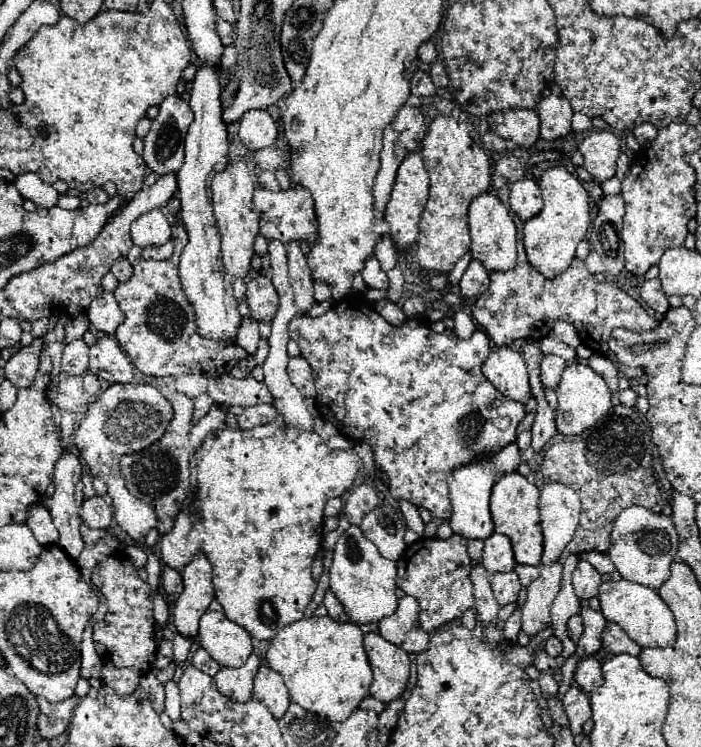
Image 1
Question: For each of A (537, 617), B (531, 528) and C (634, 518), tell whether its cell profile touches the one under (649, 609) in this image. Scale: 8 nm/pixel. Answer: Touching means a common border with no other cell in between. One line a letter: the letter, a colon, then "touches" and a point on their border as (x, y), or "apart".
A: apart
B: apart
C: touches (640, 583)

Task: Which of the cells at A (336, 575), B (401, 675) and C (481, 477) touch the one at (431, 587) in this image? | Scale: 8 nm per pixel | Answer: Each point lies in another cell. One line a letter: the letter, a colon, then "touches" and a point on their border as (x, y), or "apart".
A: touches (396, 575)
B: apart
C: touches (461, 535)

